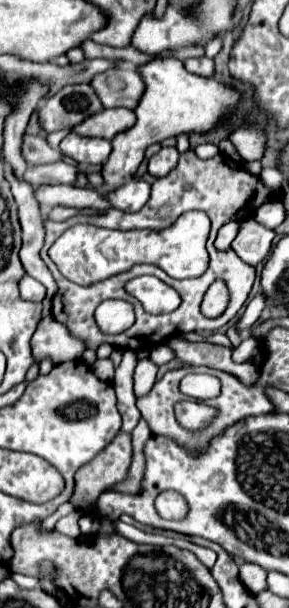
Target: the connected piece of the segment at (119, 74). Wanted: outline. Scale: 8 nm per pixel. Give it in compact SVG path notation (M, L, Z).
M127 68L105 70L97 74L89 84L95 86L95 94L99 94L103 108L123 106L133 110L139 102L139 96L143 94L141 76L137 74L137 70Z

